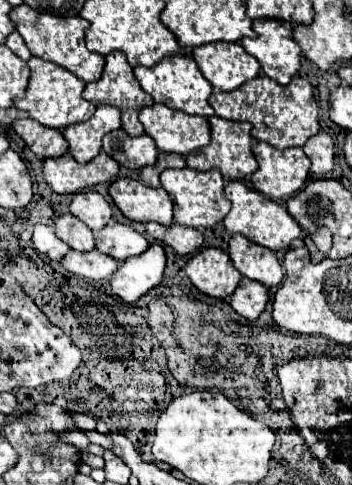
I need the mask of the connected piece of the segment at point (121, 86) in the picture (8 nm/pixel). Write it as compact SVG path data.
M113 51L105 57L105 69L103 69L103 77L95 83L87 83L85 85L85 91L83 91L83 97L95 105L113 105L121 111L121 121L123 121L123 129L131 135L131 137L139 137L145 133L141 121L137 119L139 111L143 107L149 107L153 105L153 97L147 95L139 81L135 81L135 75L133 75L133 67L127 63L127 57L119 51Z

